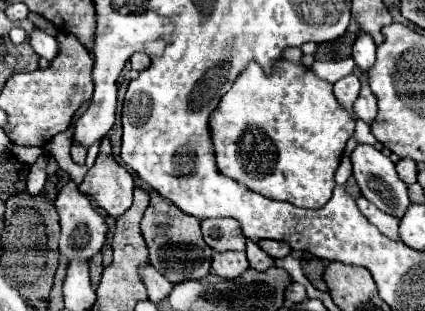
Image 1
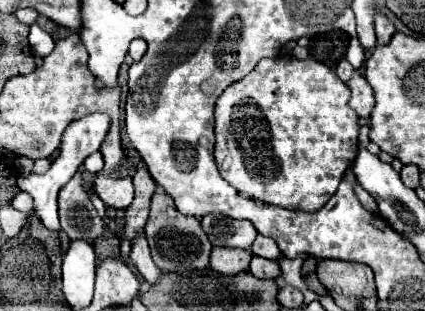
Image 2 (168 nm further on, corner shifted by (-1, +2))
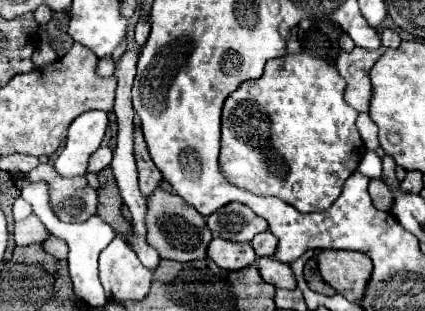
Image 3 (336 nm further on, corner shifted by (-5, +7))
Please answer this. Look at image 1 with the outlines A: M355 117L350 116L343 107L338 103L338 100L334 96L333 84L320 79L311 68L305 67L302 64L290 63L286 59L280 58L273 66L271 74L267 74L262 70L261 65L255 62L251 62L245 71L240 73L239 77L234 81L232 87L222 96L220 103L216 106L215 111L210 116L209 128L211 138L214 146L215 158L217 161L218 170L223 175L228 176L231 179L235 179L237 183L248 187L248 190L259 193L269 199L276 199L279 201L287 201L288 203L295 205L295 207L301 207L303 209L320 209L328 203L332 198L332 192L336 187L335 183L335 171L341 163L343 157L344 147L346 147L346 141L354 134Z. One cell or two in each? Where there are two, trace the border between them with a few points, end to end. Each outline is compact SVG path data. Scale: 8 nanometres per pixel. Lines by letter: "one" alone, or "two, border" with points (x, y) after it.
A: one

